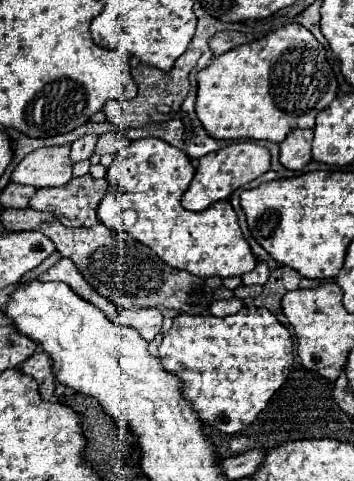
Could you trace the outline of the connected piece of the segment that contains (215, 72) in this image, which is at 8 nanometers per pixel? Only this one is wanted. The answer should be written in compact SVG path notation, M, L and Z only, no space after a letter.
M290 23L270 35L234 47L198 71L196 115L214 139L266 139L282 143L292 129L312 129L314 117L338 89L322 43L302 25Z

